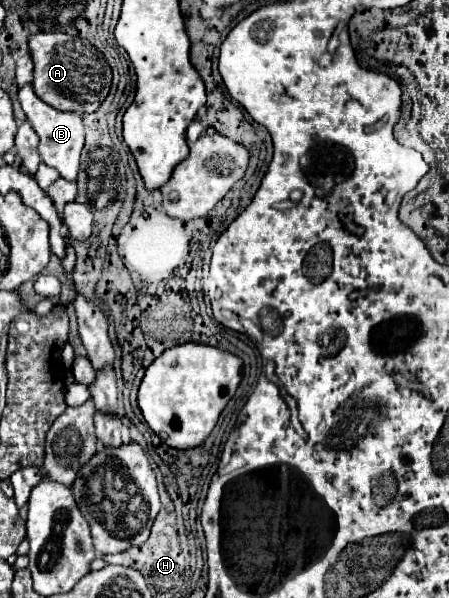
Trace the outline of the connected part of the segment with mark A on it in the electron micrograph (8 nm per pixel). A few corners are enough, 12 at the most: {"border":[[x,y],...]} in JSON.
{"border":[[29,39],[39,99],[93,113],[111,67],[87,39]]}

